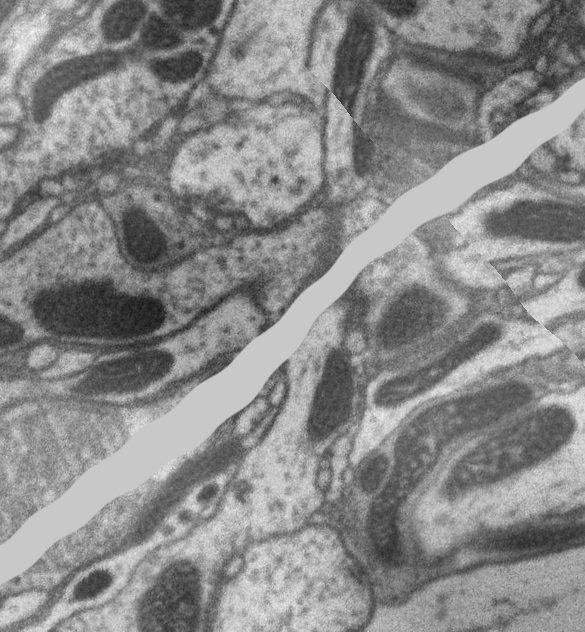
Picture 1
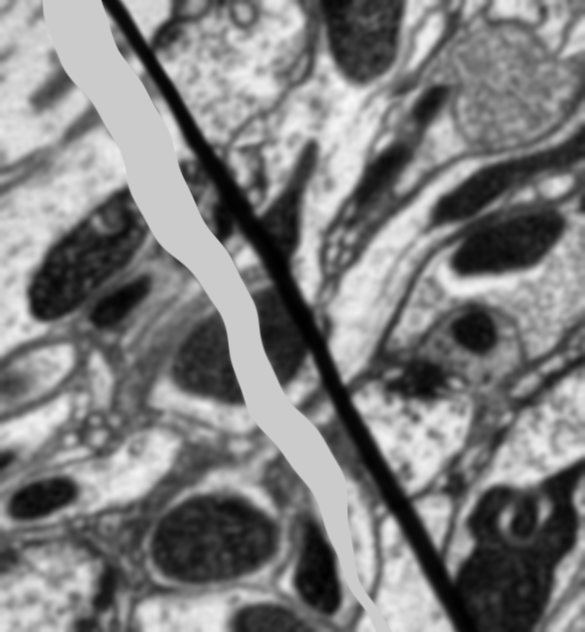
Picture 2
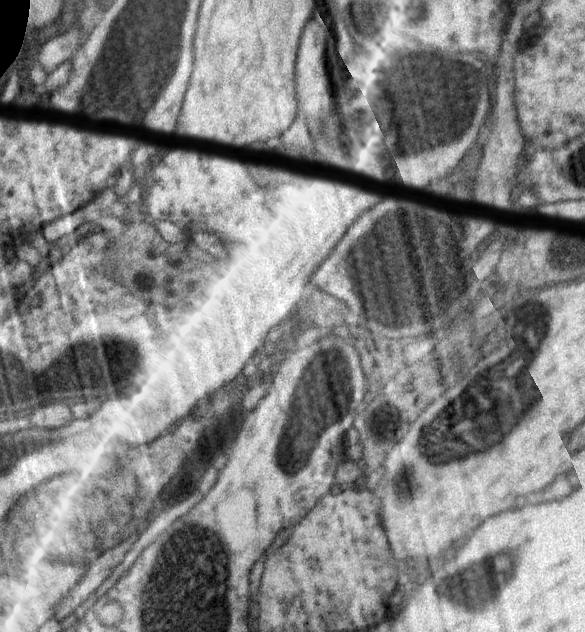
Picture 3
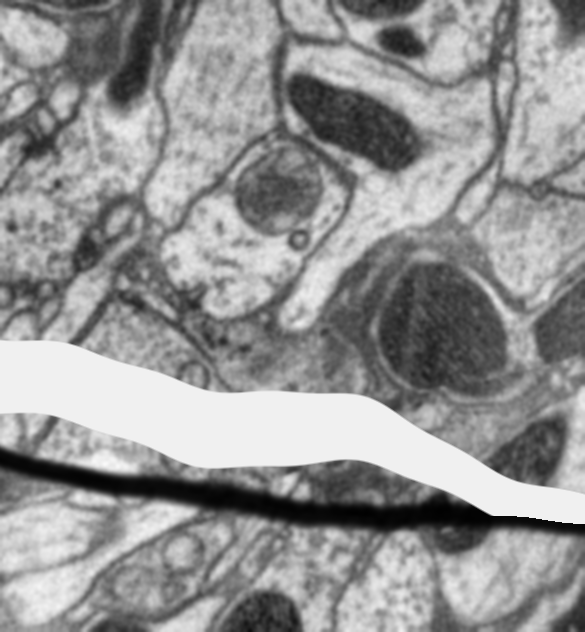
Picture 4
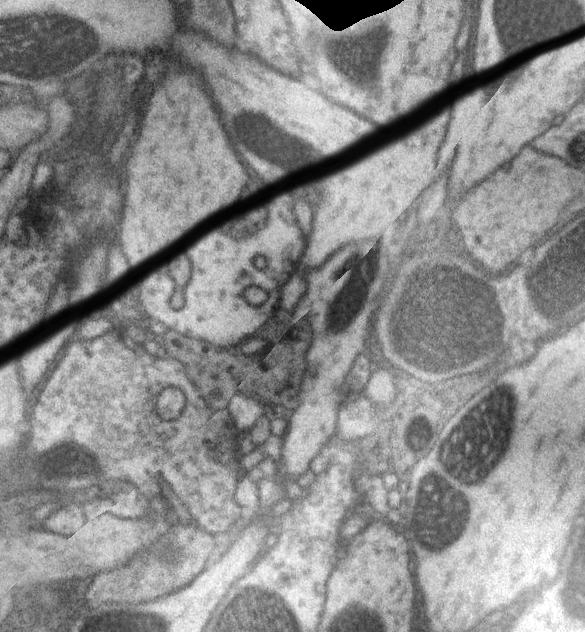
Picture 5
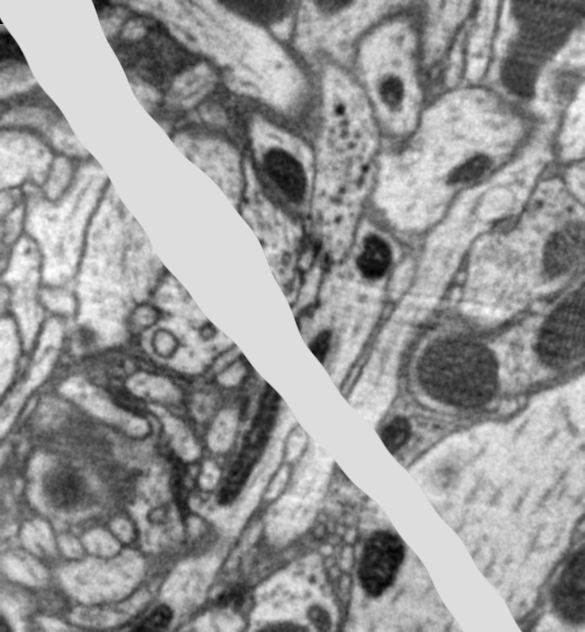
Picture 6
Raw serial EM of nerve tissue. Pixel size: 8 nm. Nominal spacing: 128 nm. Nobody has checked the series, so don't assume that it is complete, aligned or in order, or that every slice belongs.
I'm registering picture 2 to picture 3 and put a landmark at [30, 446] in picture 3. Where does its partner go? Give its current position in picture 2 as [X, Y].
[568, 150]

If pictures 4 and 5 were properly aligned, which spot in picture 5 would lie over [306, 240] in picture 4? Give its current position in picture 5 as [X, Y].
[270, 262]

